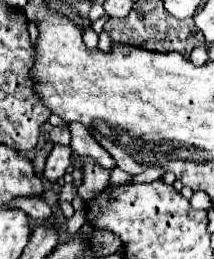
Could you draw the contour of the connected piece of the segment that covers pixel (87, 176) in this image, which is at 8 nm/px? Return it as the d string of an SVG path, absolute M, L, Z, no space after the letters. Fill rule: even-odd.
M85 164L83 170L85 170L83 184L77 188L77 194L83 198L85 206L89 206L89 202L95 198L95 194L103 192L109 186L111 170L105 170L99 164Z

